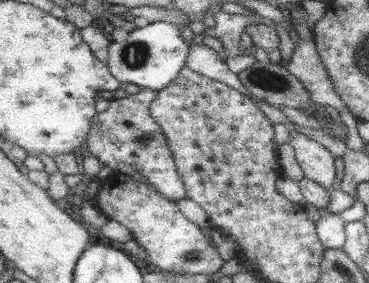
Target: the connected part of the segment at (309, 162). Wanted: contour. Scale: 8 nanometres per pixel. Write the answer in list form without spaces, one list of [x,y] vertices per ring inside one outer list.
[[[299,132],[292,134],[289,142],[293,144],[297,152],[299,163],[304,169],[305,175],[323,187],[332,189],[335,185],[335,179],[337,179],[335,157],[321,143],[313,141]]]

